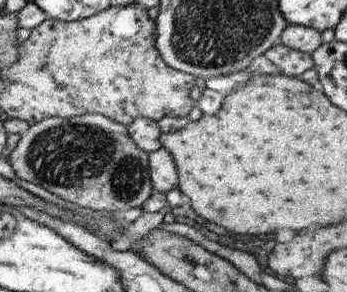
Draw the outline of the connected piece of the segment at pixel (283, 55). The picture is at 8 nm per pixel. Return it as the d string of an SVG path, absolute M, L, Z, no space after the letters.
M278 43L269 47L263 53L263 56L277 67L281 75L288 77L298 76L314 66L309 54Z

